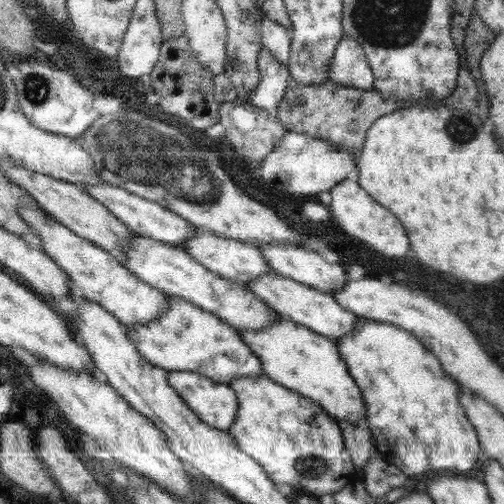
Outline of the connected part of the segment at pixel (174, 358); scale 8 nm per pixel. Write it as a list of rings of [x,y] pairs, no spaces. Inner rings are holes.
[[[169,295],[169,310],[165,314],[148,324],[129,326],[128,332],[147,361],[168,371],[195,372],[226,385],[241,376],[263,375],[258,357],[234,326],[185,298]]]

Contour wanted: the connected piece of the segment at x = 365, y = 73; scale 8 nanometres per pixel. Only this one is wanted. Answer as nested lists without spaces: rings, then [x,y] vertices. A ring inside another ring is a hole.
[[[345,34],[339,39],[329,59],[328,79],[337,85],[358,89],[372,88],[372,74],[363,49]]]

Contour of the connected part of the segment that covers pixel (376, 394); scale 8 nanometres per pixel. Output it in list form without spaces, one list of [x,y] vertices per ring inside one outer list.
[[[362,319],[351,334],[335,341],[335,346],[361,391],[367,411],[364,426],[371,431],[375,448],[386,464],[392,464],[406,475],[462,475],[478,467],[483,454],[477,433],[459,405],[462,386],[443,370],[439,360],[412,333],[395,325]]]

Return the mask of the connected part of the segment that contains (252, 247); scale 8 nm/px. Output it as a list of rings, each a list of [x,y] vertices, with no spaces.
[[[205,227],[196,231],[191,238],[187,238],[187,244],[185,244],[184,248],[195,261],[201,262],[210,272],[217,273],[219,276],[244,285],[245,282],[257,280],[263,274],[274,274],[272,268],[268,267],[261,251],[254,243],[215,236]]]

